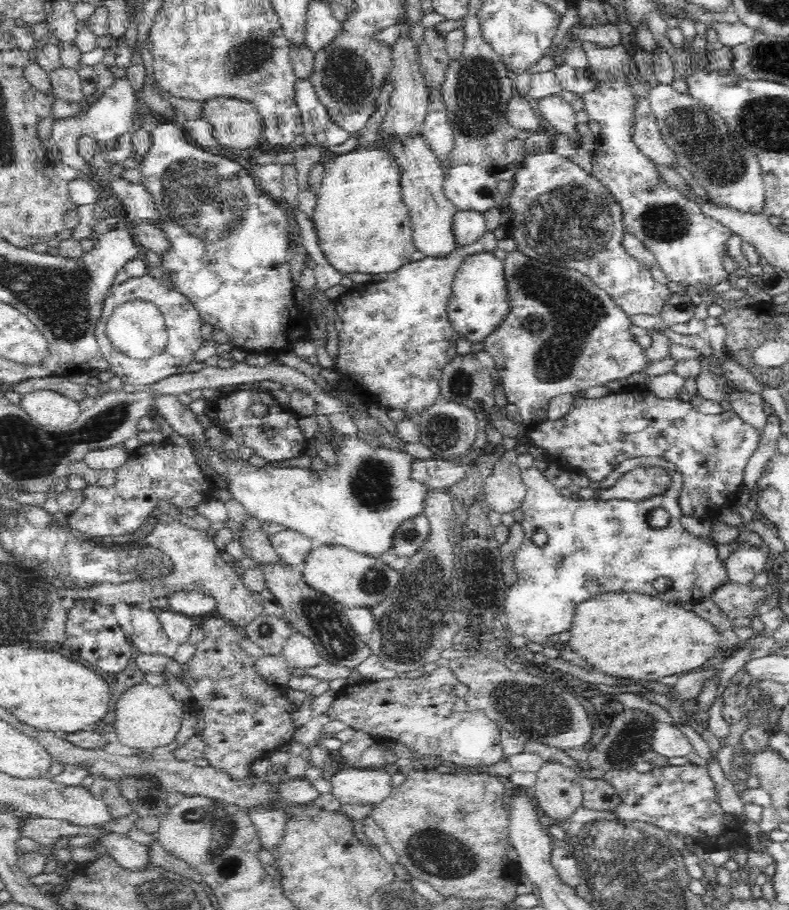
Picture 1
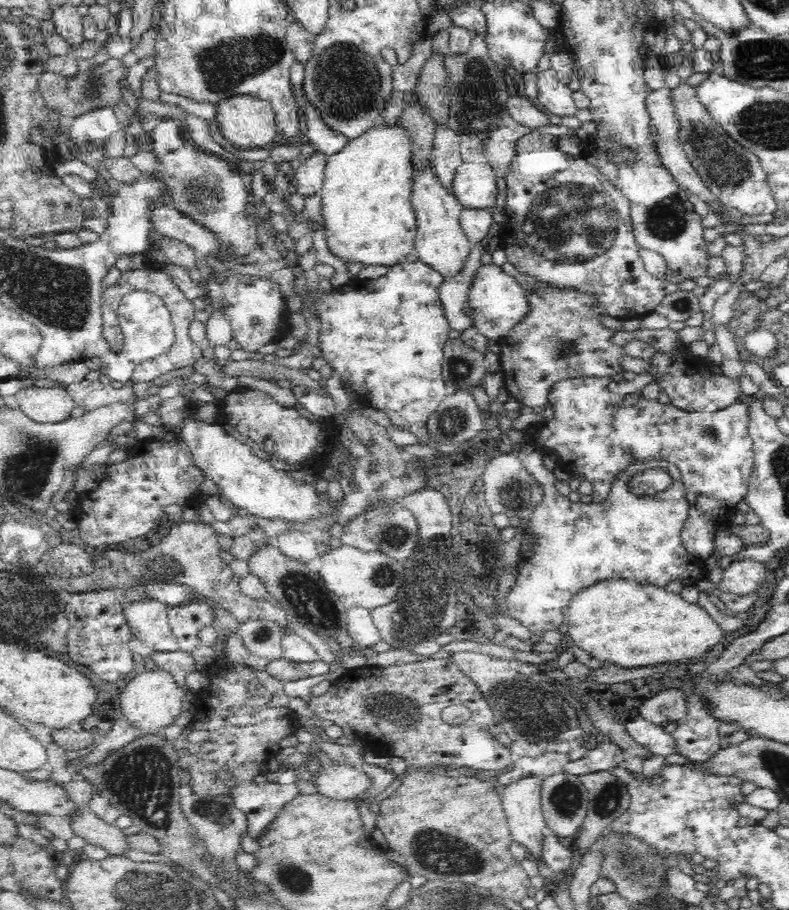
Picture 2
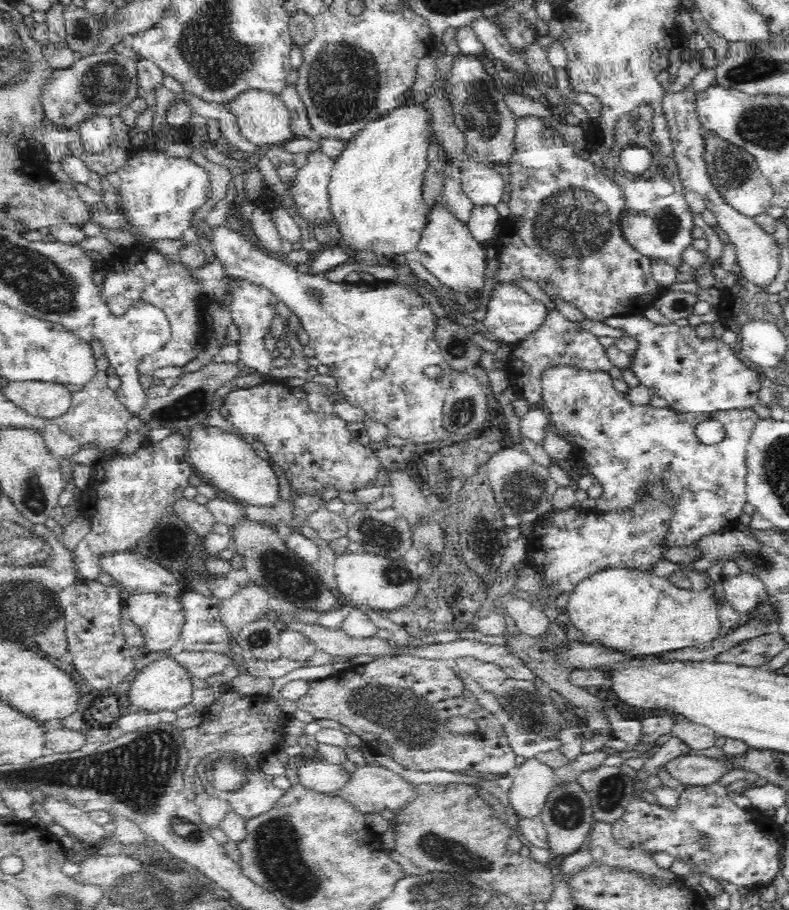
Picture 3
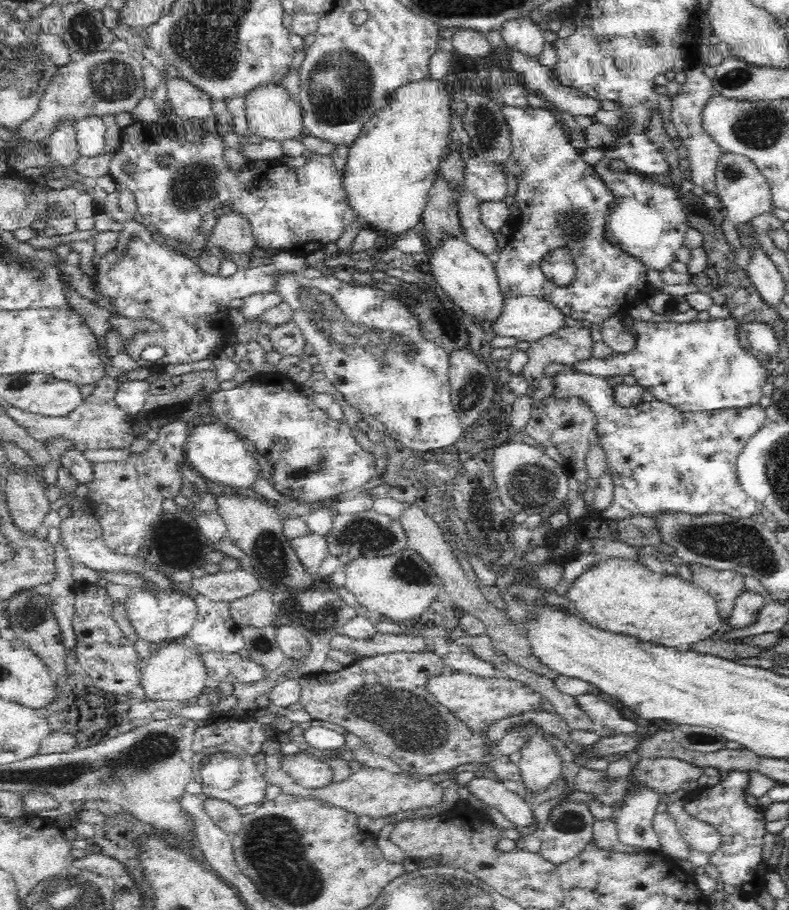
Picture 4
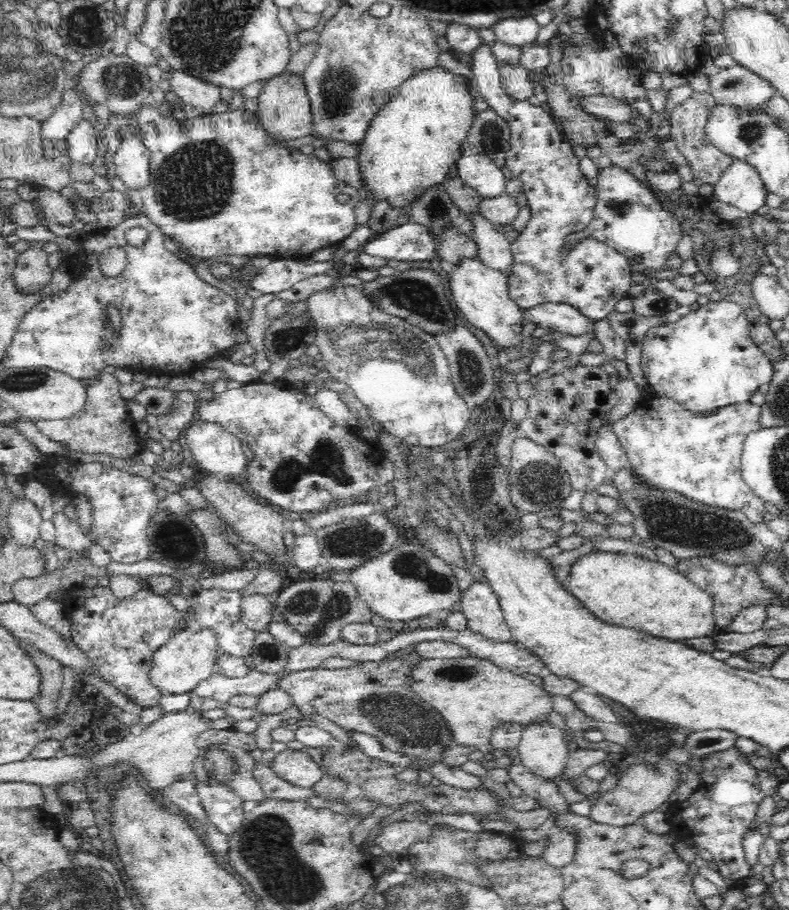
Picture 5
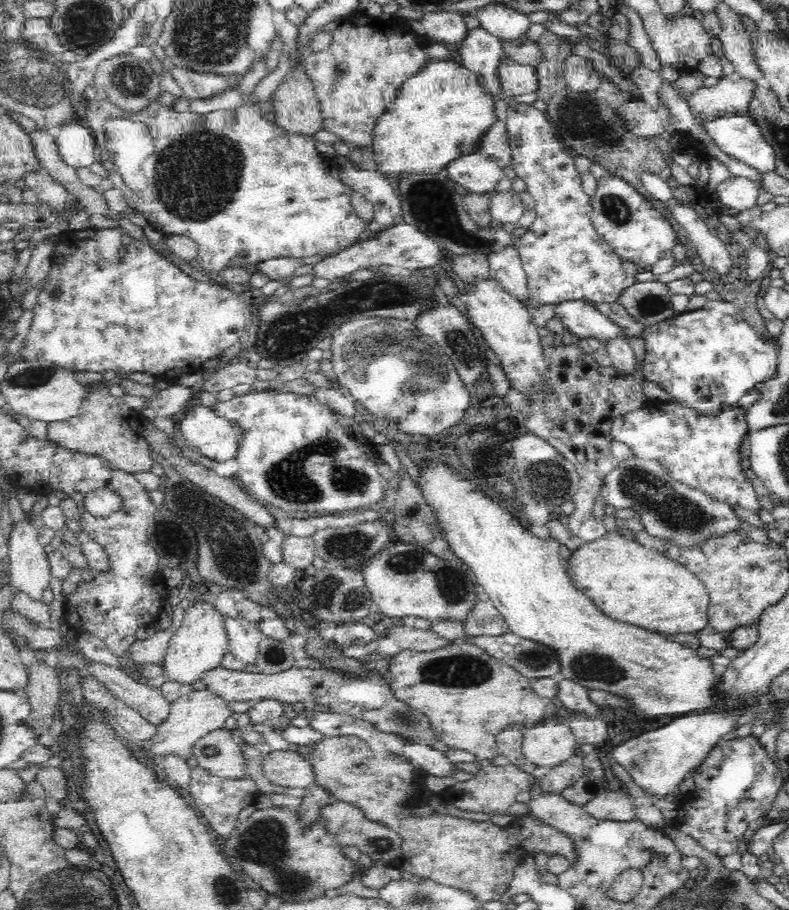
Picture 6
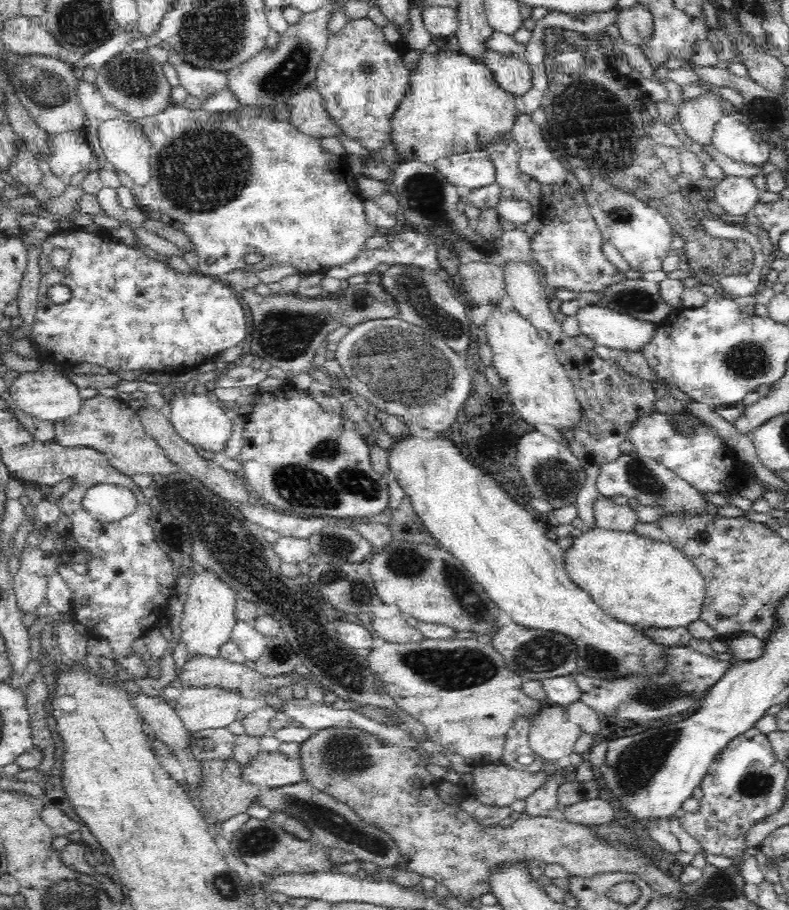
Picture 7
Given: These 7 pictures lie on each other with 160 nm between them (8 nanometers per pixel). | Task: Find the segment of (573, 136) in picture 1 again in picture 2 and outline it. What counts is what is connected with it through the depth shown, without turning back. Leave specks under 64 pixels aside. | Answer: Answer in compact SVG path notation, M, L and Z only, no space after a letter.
M548 69L537 73L539 95L535 102L544 106L544 112L554 116L574 116L578 105L571 97L573 93L568 85L564 85L556 79L554 70Z

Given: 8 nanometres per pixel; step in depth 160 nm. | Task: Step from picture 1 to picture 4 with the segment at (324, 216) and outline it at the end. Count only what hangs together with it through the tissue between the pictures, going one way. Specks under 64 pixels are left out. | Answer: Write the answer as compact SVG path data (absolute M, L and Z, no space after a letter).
M428 78L412 82L394 91L390 104L378 110L350 144L347 161L341 172L345 200L354 213L354 220L360 230L367 228L377 234L379 247L391 247L392 243L410 232L422 220L429 199L427 192L431 182L439 175L439 164L449 143L451 104L445 82L430 81Z

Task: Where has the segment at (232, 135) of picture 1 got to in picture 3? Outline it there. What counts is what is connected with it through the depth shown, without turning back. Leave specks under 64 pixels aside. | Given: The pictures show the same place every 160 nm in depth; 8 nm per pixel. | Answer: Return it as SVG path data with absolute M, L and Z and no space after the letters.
M248 90L226 105L228 105L228 112L236 116L236 126L240 130L240 136L246 136L248 142L256 146L280 146L293 135L288 117L289 110L280 96L262 90Z

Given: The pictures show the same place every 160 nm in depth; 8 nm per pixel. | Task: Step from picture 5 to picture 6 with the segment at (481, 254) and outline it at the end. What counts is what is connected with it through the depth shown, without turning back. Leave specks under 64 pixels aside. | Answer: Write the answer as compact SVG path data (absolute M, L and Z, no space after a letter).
M510 245L487 254L490 274L498 280L498 283L518 297L522 303L527 303L527 278L523 272L523 266L519 252Z

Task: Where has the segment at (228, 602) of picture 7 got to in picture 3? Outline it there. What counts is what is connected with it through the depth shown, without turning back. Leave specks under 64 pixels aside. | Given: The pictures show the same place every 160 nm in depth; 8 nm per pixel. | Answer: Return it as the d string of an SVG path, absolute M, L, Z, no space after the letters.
M168 654L143 667L132 684L128 685L130 687L128 693L130 711L145 713L148 716L159 714L159 712L176 713L182 706L191 702L192 692L195 689L191 676L186 674L186 671L180 668L180 665L172 660Z

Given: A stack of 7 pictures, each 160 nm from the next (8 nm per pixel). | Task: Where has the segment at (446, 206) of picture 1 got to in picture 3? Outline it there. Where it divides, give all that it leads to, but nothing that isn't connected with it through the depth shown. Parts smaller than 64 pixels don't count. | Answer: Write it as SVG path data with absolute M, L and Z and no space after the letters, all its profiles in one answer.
M436 201L427 212L427 224L421 232L417 250L419 262L428 269L443 285L469 296L482 292L485 285L486 253L485 247L472 235L466 224L446 207L443 201Z

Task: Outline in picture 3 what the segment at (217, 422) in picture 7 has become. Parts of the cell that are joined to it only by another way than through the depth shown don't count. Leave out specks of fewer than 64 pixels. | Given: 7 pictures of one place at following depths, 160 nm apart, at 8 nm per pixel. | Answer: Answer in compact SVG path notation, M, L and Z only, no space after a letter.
M195 425L190 428L190 443L188 450L188 463L194 466L196 474L202 479L203 484L218 488L219 492L227 497L244 503L250 510L268 509L280 501L280 482L274 472L274 468L268 464L268 460L260 458L252 449L251 444L244 442L242 438L228 432L222 432L216 426Z

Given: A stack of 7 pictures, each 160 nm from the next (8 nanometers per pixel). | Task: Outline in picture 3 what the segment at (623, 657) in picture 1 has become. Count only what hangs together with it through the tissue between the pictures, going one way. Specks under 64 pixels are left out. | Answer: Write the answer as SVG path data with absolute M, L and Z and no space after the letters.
M608 569L579 582L574 592L569 594L566 609L569 622L580 632L580 636L585 641L597 642L605 648L617 650L630 658L640 658L640 656L658 656L662 652L670 655L673 651L716 640L722 625L718 619L713 595L714 591L710 587L700 591L682 589L673 585L667 578L655 575L653 572Z

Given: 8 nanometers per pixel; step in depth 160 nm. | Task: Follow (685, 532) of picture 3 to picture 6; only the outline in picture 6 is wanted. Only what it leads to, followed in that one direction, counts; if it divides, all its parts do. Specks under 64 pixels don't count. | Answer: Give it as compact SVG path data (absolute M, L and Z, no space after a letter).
M650 401L646 406L618 416L612 422L610 435L630 448L633 457L657 461L666 474L680 485L698 490L714 500L727 502L758 516L762 512L760 498L752 486L752 476L742 466L742 444L749 434L747 410L740 404L718 411L716 415L700 415L678 401Z

